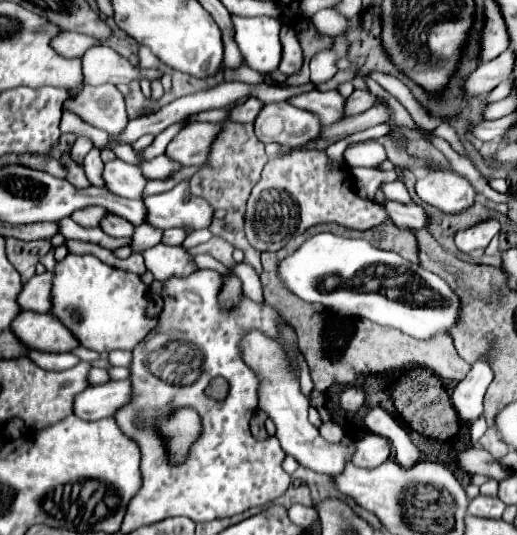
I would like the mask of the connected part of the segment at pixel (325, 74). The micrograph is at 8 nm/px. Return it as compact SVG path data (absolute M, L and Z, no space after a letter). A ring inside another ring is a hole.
M334 37L334 47L328 51L320 51L312 61L310 61L310 81L312 83L324 83L336 75L336 59L344 57L348 51L348 43L342 37Z

